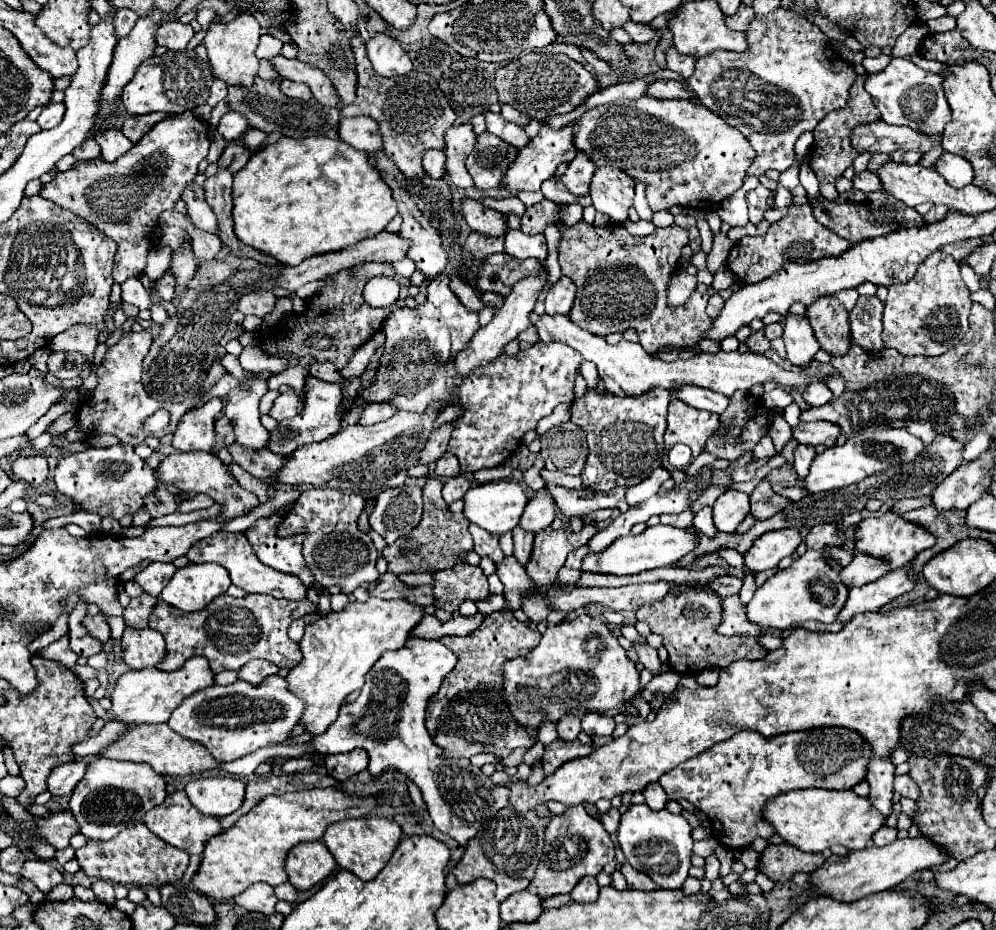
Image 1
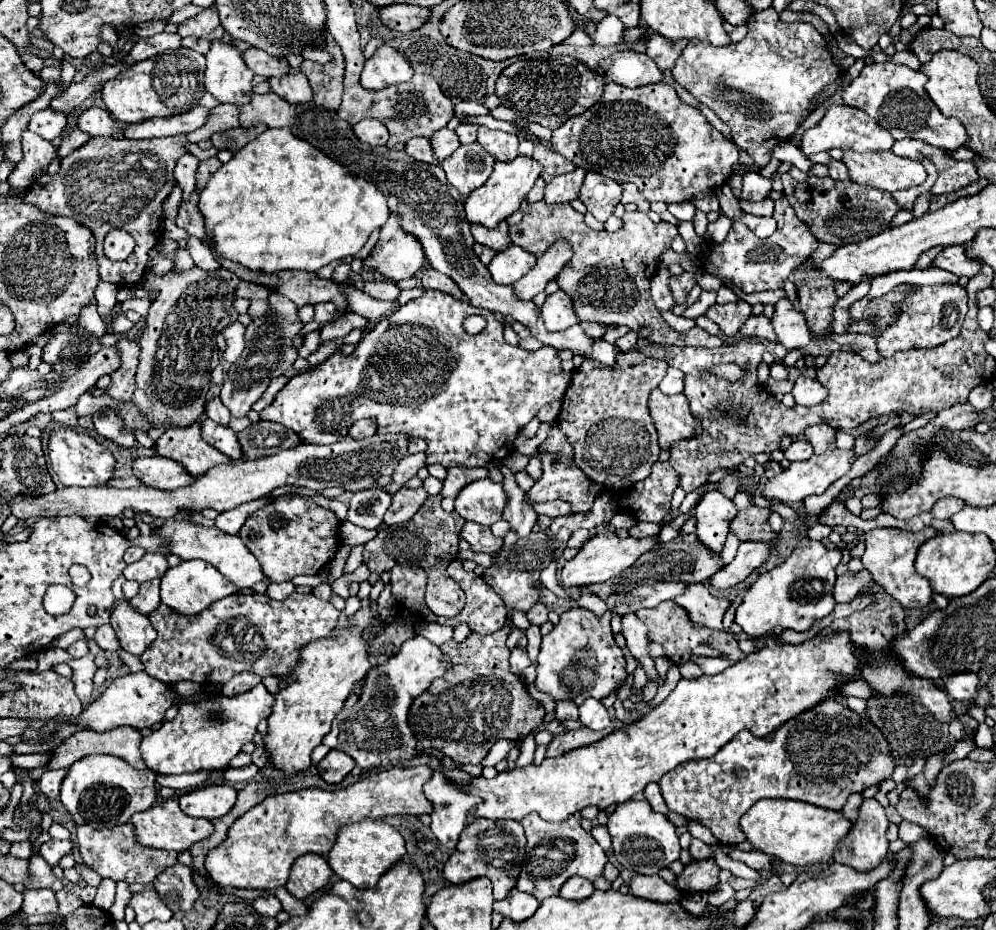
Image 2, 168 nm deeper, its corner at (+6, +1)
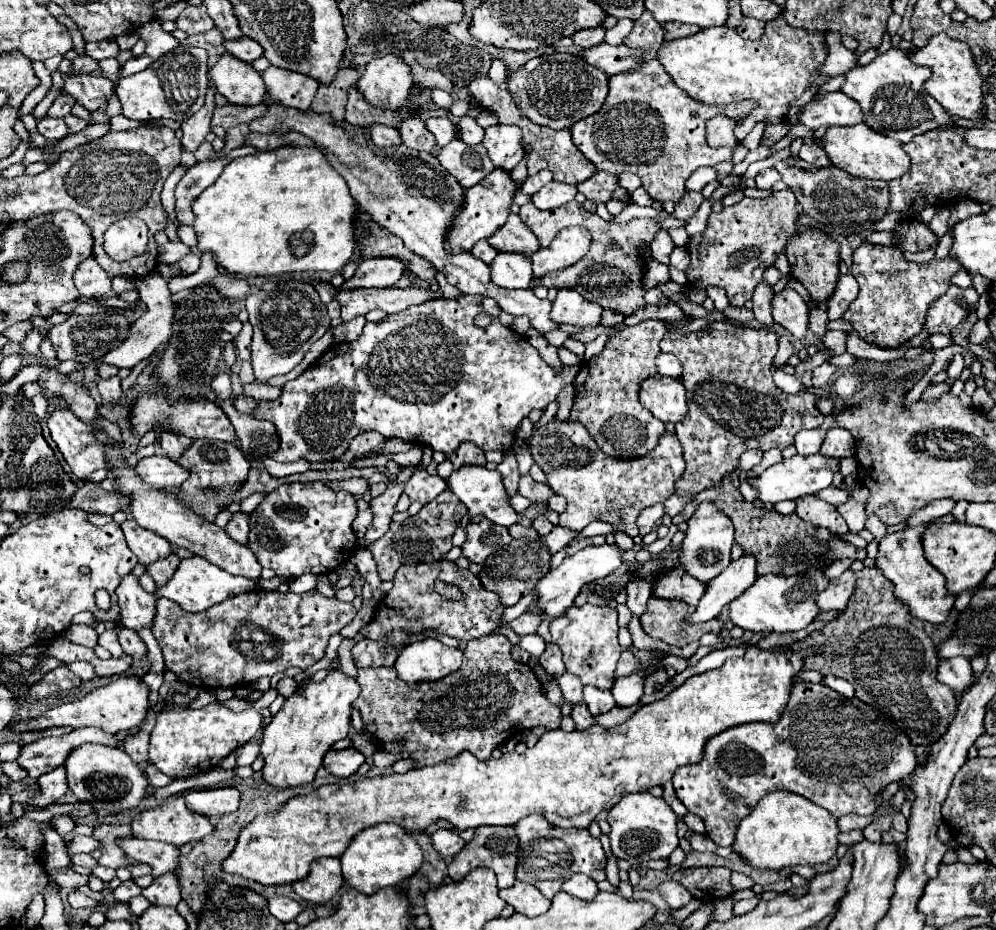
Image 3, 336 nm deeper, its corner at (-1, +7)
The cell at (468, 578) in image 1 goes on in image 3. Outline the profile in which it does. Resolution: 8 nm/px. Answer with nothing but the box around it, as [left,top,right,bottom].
[360,560,504,642]

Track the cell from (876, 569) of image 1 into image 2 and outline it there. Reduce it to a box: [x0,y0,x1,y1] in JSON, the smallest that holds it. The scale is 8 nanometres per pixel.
[833,570,871,602]

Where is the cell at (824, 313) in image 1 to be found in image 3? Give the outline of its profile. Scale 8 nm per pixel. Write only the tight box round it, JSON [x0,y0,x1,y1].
[786,230,838,302]

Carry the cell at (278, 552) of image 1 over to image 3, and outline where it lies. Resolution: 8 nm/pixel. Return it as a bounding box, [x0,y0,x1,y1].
[248,482,356,578]

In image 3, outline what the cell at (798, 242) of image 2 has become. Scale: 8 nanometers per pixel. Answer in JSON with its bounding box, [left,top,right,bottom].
[686,188,800,306]

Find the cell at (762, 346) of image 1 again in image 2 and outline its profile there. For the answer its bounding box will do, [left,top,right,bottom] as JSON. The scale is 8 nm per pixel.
[741,314,777,342]

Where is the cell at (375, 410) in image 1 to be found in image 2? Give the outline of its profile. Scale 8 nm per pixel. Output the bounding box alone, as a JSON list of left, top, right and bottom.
[349,420,377,440]

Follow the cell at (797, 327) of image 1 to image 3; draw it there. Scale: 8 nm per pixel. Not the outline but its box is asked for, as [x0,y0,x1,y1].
[772,288,808,338]

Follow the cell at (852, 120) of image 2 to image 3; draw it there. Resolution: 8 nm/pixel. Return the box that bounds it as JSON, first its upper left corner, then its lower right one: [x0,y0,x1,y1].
[800,92,864,130]

